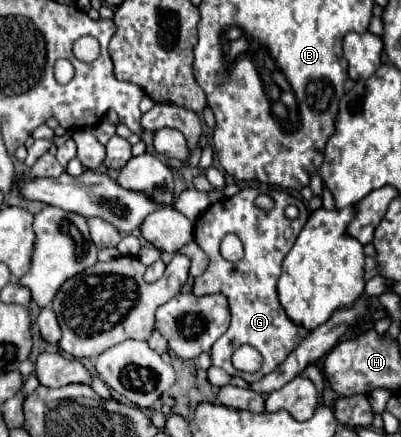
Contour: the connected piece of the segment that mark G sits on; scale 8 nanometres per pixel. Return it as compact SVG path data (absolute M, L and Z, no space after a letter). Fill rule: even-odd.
M261 186L261 190L245 188L231 198L221 198L213 206L209 206L207 212L203 212L195 222L195 242L209 256L209 266L201 276L195 278L193 294L203 296L203 294L223 292L229 298L231 326L211 348L213 366L223 368L229 376L241 376L247 382L261 380L265 374L273 372L287 358L287 354L307 336L305 328L293 326L293 322L287 318L287 314L283 312L283 306L277 300L277 280L281 276L283 258L293 248L307 218L309 218L309 212L301 200L293 198L285 190ZM259 194L267 194L275 202L275 206L271 210L257 208L255 198ZM291 202L299 208L299 218L295 218L295 220L289 220L285 216L285 208ZM229 232L237 234L245 246L245 256L239 262L227 262L219 254L219 244L221 244L223 236ZM241 344L251 344L253 348L257 348L261 352L263 366L259 372L245 374L245 372L239 372L233 368L231 354Z

